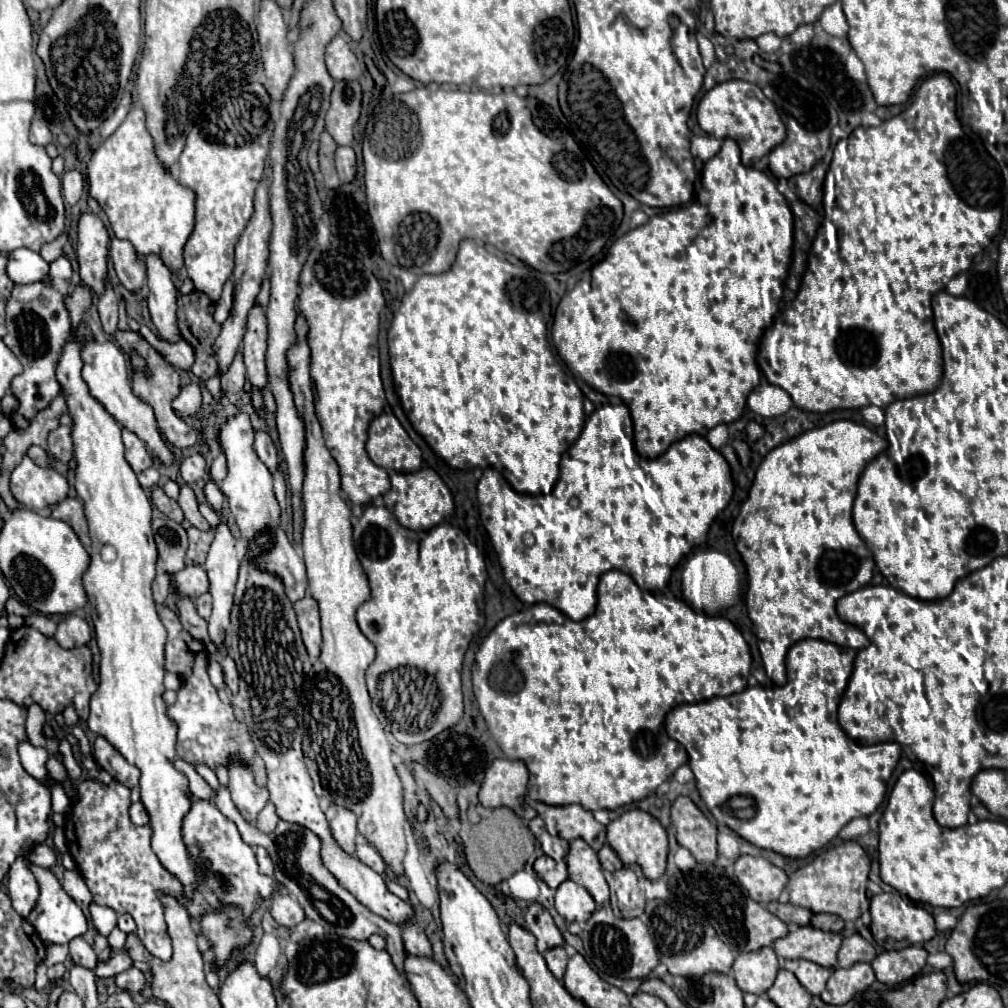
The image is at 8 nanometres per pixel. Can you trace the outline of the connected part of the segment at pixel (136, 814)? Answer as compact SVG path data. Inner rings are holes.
M132 803L128 815L130 815L130 821L132 821L134 825L148 825L148 813L144 813L144 805Z

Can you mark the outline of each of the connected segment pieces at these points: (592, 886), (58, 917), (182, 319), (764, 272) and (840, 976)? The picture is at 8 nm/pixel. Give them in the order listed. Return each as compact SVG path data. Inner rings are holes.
M576 839L570 843L570 853L566 856L568 875L574 883L586 887L598 905L608 899L608 883L604 879L596 851L584 841Z
M30 865L30 869L32 869L32 873L38 881L40 897L36 901L36 907L32 909L32 913L26 919L32 923L32 927L40 935L40 939L44 943L52 945L52 943L70 943L74 937L84 935L86 929L88 929L86 917L84 917L82 909L76 905L76 901L62 889L56 875L50 869L42 869L42 867L36 867L36 865Z
M202 291L178 297L178 327L182 339L194 349L194 357L208 357L216 361L212 349L222 325L212 319L214 301Z
M724 139L720 153L704 165L702 185L710 193L708 205L702 207L698 203L690 203L686 207L678 207L678 209L660 213L660 215L652 217L646 225L632 229L630 233L620 237L610 247L606 259L592 269L590 289L580 291L580 285L576 285L570 293L566 293L562 297L562 301L558 303L556 313L554 313L552 341L556 345L558 355L566 361L568 369L577 378L586 381L590 387L594 387L596 391L600 391L604 395L614 395L624 401L624 405L630 409L633 421L634 447L638 454L648 457L648 459L662 455L670 443L680 441L684 435L694 433L694 435L706 437L706 433L712 427L716 427L720 423L732 423L742 415L748 393L760 383L760 369L756 365L758 343L764 333L764 327L772 325L774 316L779 311L785 279L788 275L790 259L792 259L794 215L791 208L782 193L778 193L774 179L754 167L742 165L740 149L738 149L736 141Z
M856 963L848 969L834 969L834 973L830 975L824 993L820 995L820 999L824 1003L832 1003L832 1005L844 1005L848 1003L858 991L864 991L866 987L870 987L876 981L872 967L868 963Z

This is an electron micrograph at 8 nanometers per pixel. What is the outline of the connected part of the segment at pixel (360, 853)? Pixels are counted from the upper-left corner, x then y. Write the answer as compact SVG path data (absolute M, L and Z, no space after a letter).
M358 843L356 845L356 857L362 861L362 863L366 863L370 869L374 869L376 873L384 873L384 861L382 861L382 857L380 857L380 853L372 847L372 845L368 845L368 843Z

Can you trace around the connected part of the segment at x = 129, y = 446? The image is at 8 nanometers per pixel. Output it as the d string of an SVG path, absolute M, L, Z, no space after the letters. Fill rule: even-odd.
M122 429L122 441L124 441L124 455L128 465L132 467L134 473L142 473L144 469L154 465L154 457L146 451L144 441L140 441L132 431Z

